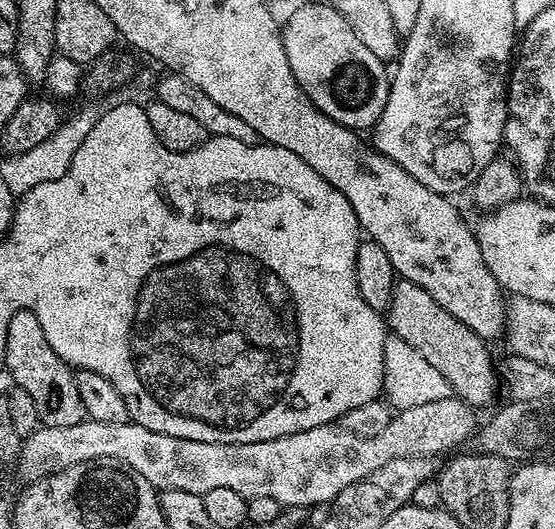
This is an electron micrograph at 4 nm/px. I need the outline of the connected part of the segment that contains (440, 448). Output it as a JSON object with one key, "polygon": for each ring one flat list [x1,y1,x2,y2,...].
{"polygon":[[457,396,433,401,430,404,419,404,415,407,399,409,391,417,388,428,380,432,380,436,365,438,343,430,341,425,331,424,320,428,308,428,308,432,296,432,292,436,280,436,276,440,264,440,252,444,224,444,223,442,205,442,204,440,180,440,180,436,164,436,164,432,152,432,152,428,144,428,140,424,129,421,124,424,103,424,100,420,83,418,80,424,72,424,68,428,52,428,39,426,36,432,26,437,22,444,20,467,26,480,44,478,55,470,63,470,72,464,80,464,84,460,100,460,109,458,115,462,123,462,128,468,140,472,144,480,148,480,159,491,179,490,193,494,207,494,212,488,232,488,240,492,247,500,256,496,272,496,284,508,301,506,325,507,333,502,348,484,356,484,356,480,364,480,376,468,388,464,390,460,406,456,434,458,438,454,449,455,457,451,461,442,469,443,474,428,475,407,469,406]]}

